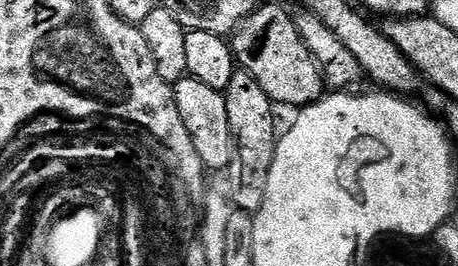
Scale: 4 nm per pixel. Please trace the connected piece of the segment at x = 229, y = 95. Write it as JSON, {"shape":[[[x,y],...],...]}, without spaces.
{"shape":[[[236,69],[233,81],[229,81],[229,89],[223,92],[225,109],[229,112],[229,133],[233,133],[235,159],[231,162],[229,176],[231,184],[225,187],[226,194],[231,200],[232,208],[257,212],[265,201],[265,185],[269,185],[269,169],[275,160],[275,131],[276,104],[257,85],[257,81],[249,72]]]}

